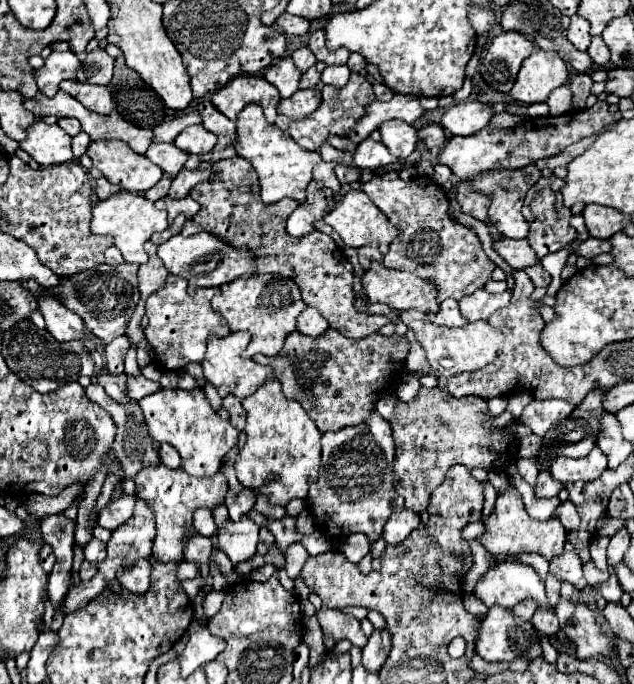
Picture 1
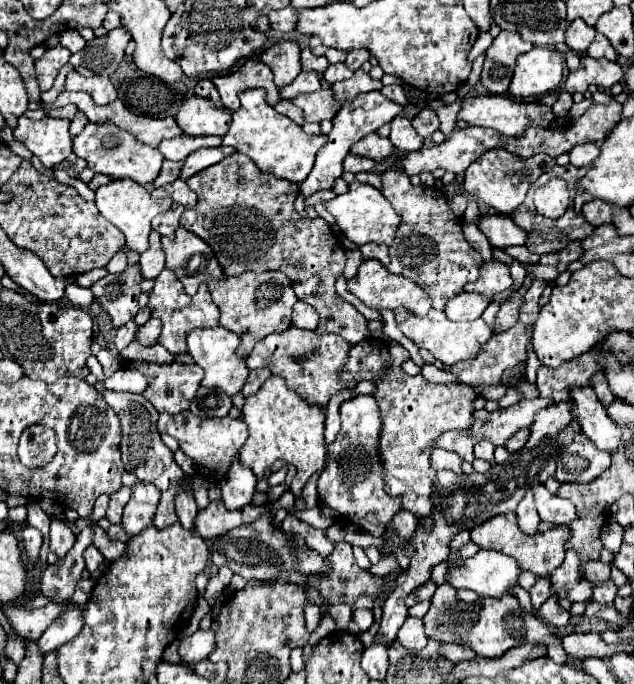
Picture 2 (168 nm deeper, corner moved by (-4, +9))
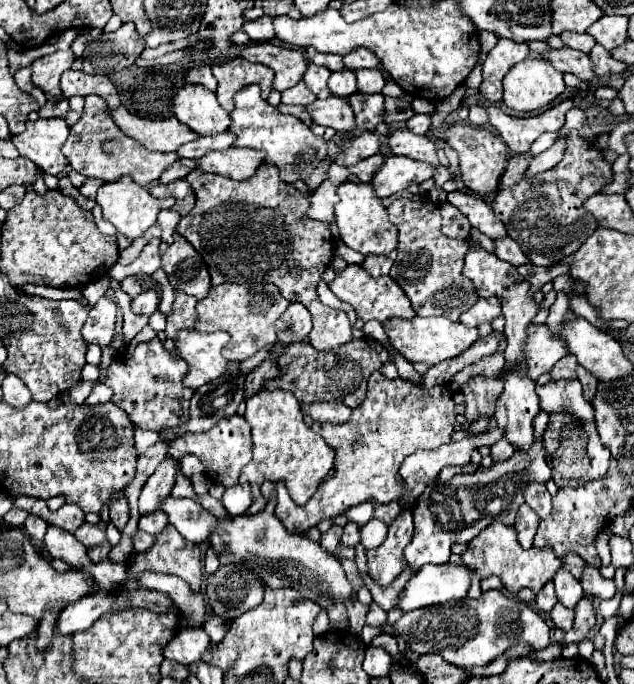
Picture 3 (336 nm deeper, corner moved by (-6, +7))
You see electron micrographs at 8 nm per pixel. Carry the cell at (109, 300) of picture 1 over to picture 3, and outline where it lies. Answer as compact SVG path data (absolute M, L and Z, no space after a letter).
M146 289L142 291L134 301L132 301L132 311L134 313L144 313L144 315L152 315L158 309L160 297L154 289Z

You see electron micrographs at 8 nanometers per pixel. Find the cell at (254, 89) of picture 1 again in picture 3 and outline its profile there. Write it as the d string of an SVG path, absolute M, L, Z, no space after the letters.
M238 57L238 59L230 59L226 63L214 63L212 73L218 79L218 89L216 89L218 101L226 111L230 111L230 107L232 107L234 93L246 85L252 85L252 83L260 85L262 99L268 99L268 95L272 91L274 71L260 63L254 65L254 63L248 63Z

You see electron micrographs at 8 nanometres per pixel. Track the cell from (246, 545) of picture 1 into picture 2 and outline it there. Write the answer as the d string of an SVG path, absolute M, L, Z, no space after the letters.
M212 501L206 509L198 511L198 521L194 523L200 537L220 537L230 529L242 527L242 513L230 511L222 505L222 501Z

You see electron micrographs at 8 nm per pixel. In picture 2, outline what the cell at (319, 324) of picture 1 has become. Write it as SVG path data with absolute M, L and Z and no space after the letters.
M298 301L294 305L294 313L292 313L292 325L294 327L302 327L302 329L316 329L318 327L318 313L314 307L310 307L304 301Z

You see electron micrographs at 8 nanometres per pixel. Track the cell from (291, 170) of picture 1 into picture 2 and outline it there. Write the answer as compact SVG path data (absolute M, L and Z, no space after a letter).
M248 89L242 93L242 107L232 113L232 125L222 137L222 145L234 147L238 153L248 155L264 173L274 173L278 179L302 183L314 167L314 157L320 147L326 145L326 135L308 135L292 119L276 113L264 99L262 89Z

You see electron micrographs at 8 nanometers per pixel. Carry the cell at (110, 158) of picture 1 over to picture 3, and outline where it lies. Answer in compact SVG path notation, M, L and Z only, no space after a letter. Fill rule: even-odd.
M96 95L84 97L84 111L82 117L70 127L70 137L62 145L62 153L68 159L70 167L84 177L96 177L102 181L116 181L124 175L130 175L138 185L150 187L158 177L178 159L176 153L152 153L134 139L126 136L118 125L112 121L112 115L108 111L108 103ZM108 140L118 140L116 153L102 151L102 143Z

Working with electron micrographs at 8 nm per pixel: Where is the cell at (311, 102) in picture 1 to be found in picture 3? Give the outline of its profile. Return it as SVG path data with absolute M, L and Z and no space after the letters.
M328 97L324 101L314 101L308 105L308 111L312 115L312 121L316 125L332 127L336 131L352 131L356 129L352 107L344 97Z

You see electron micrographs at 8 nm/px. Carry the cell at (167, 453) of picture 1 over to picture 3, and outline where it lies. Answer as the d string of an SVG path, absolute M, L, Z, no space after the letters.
M186 455L182 461L180 461L180 469L186 477L192 477L196 473L202 473L204 471L204 465L194 457L194 455Z

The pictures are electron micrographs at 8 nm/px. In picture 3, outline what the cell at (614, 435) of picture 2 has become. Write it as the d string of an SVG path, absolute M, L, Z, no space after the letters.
M578 379L548 381L546 385L536 385L536 393L540 397L540 409L546 413L566 411L576 415L578 419L594 417L592 405L582 397L582 387Z

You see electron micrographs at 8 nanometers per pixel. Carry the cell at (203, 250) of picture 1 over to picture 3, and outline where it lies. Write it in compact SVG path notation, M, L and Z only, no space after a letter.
M176 233L172 245L166 243L160 245L160 259L162 269L176 291L192 295L198 301L204 299L204 295L208 295L210 291L208 269L204 267L200 255L196 255L194 247L182 235Z

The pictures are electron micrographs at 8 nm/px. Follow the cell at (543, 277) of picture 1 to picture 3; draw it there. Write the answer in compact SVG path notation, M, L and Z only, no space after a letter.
M502 237L502 239L494 239L494 255L502 261L512 263L514 267L526 265L528 257L520 251L518 243L514 243L510 237Z

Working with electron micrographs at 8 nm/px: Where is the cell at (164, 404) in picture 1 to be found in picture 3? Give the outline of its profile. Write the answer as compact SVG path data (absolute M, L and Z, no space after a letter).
M232 415L228 419L220 419L220 423L216 423L210 431L206 433L196 433L196 435L182 435L176 441L170 443L170 457L174 459L182 459L186 453L196 455L204 467L206 467L206 475L214 477L218 475L218 481L224 487L232 487L238 483L240 471L242 467L252 459L252 439L250 439L250 425L246 423L244 417L240 415Z

